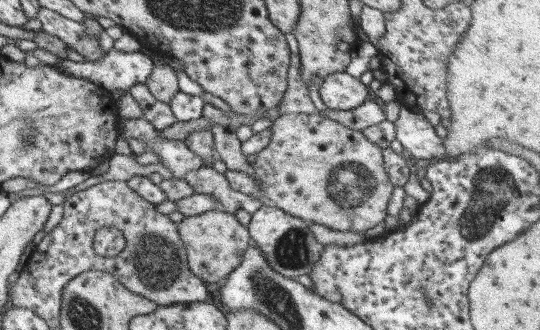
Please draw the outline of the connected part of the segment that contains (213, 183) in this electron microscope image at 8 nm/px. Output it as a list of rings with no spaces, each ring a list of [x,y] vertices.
[[[210,165],[187,172],[183,179],[194,190],[194,193],[212,196],[220,204],[220,210],[233,215],[236,210],[244,210],[251,215],[263,204],[261,198],[249,197],[232,190],[224,174],[218,173]]]

